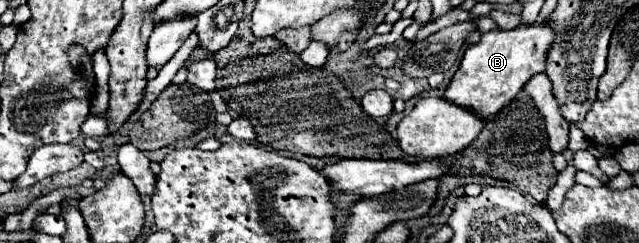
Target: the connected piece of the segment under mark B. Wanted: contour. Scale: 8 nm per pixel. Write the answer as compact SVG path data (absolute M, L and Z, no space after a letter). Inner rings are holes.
M519 24L511 30L491 30L481 34L477 44L467 46L459 70L451 78L445 98L457 106L477 112L481 118L489 118L511 102L527 80L545 70L547 52L555 42L553 26L543 24Z

